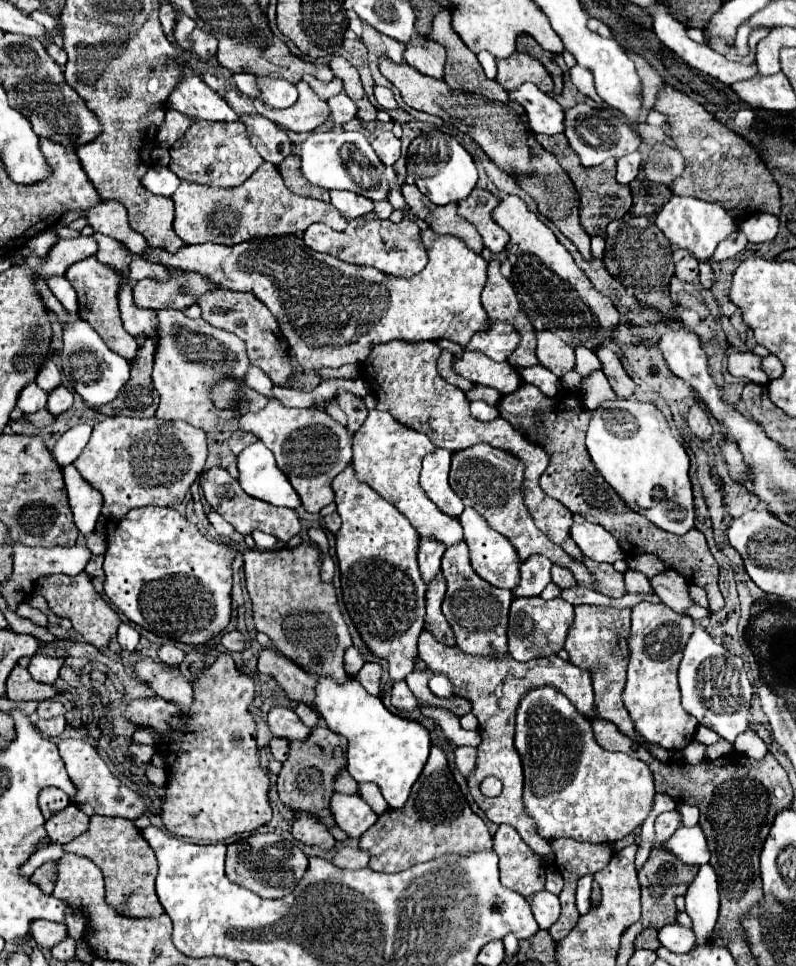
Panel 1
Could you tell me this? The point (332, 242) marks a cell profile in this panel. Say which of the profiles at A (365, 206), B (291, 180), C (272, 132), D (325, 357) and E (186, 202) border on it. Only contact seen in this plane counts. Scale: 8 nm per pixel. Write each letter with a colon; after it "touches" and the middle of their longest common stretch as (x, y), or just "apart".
A: touches (356, 216)
B: apart
C: apart
D: touches (371, 266)
E: touches (327, 225)

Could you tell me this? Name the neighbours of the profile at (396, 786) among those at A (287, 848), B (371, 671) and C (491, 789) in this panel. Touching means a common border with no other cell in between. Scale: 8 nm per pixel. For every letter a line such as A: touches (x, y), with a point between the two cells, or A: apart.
A: apart
B: touches (365, 688)
C: apart

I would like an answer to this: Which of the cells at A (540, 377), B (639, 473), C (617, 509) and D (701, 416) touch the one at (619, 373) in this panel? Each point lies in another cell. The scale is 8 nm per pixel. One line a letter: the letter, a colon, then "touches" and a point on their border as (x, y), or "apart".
A: apart
B: touches (623, 397)
C: apart
D: apart

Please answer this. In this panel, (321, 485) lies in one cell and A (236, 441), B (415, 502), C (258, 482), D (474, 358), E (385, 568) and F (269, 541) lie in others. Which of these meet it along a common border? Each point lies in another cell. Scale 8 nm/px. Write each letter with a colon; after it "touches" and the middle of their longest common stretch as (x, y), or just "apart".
A: touches (248, 432)
B: touches (351, 448)
C: touches (281, 470)
D: apart
E: touches (333, 478)
F: apart

